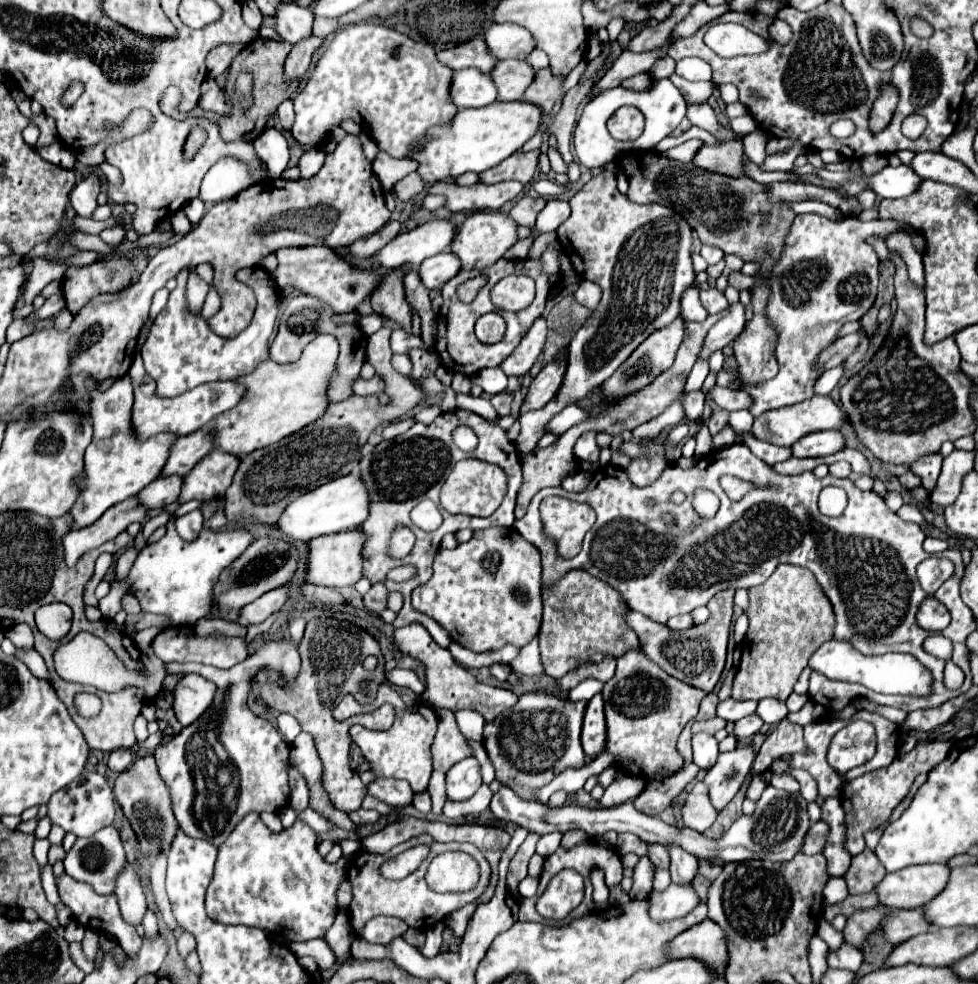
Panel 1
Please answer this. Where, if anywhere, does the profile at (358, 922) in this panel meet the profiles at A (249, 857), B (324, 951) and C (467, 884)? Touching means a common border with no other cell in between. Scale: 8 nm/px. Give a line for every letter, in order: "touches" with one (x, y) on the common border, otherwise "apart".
A: touches (347, 868)
B: apart
C: touches (453, 892)

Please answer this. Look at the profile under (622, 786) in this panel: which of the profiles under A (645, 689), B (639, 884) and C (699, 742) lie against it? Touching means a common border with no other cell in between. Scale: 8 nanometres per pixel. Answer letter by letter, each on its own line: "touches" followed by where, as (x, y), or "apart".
A: touches (636, 776)
B: apart
C: apart

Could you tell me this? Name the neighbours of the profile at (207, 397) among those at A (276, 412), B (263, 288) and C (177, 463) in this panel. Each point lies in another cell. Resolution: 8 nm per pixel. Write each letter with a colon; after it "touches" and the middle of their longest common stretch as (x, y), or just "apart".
A: touches (231, 407)
B: touches (181, 393)
C: touches (192, 432)

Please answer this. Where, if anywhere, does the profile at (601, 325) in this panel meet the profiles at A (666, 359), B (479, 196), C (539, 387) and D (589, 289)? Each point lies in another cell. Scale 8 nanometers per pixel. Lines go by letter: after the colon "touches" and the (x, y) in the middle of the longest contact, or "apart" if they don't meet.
A: touches (636, 348)
B: apart
C: touches (554, 396)
D: touches (599, 288)

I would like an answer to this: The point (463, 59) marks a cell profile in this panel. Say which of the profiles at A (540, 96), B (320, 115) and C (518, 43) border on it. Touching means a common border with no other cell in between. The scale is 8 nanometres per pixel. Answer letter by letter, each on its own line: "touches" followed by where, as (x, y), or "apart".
A: apart
B: touches (442, 62)
C: touches (488, 50)

